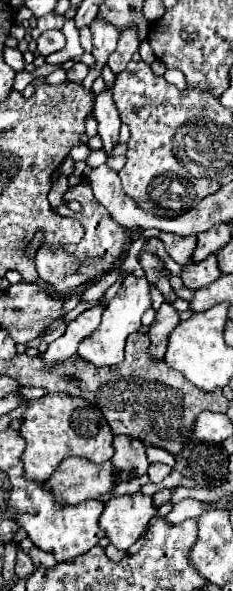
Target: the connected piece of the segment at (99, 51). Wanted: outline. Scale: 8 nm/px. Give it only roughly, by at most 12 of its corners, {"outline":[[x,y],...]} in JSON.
{"outline":[[100,16],[92,20],[92,54],[90,68],[82,86],[92,88],[108,56],[116,50],[120,30]]}

